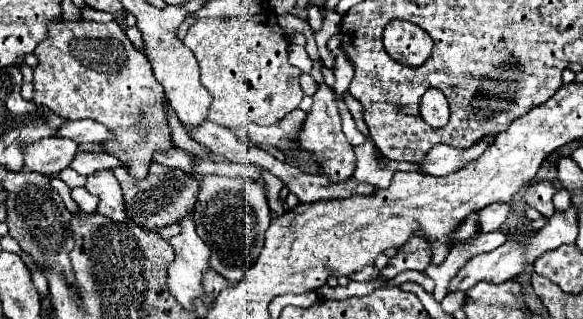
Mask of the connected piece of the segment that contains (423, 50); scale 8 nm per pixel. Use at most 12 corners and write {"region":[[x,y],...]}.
{"region":[[409,21],[387,25],[389,57],[407,67],[425,63],[431,37]]}

